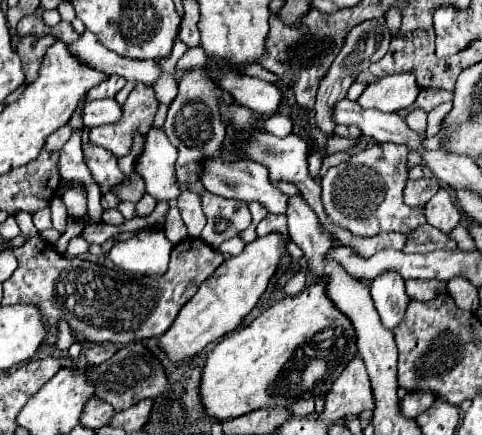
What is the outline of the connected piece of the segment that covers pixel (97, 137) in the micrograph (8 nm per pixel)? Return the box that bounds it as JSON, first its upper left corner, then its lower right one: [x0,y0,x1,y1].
[90,84,160,156]

